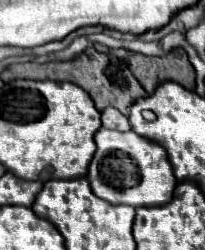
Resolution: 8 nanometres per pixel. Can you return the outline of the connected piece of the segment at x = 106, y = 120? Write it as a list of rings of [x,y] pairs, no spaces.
[[[107,107],[105,111],[101,111],[101,121],[103,121],[103,127],[107,127],[107,129],[131,131],[129,119],[123,113],[119,113],[115,107]]]

